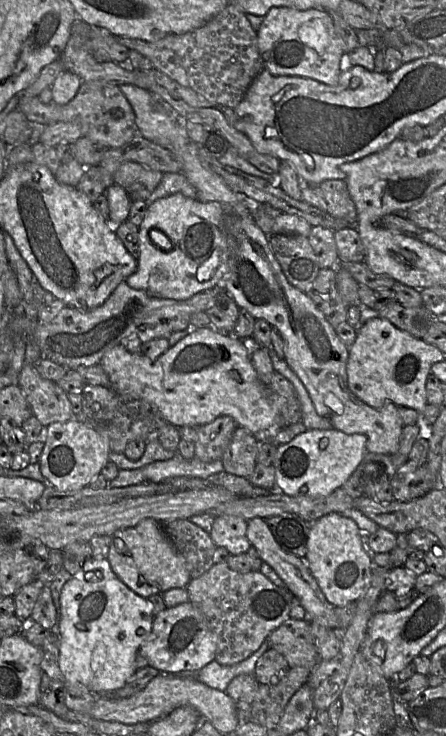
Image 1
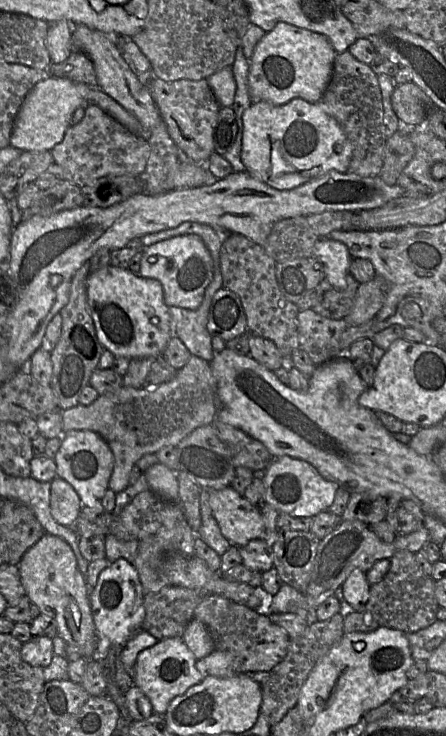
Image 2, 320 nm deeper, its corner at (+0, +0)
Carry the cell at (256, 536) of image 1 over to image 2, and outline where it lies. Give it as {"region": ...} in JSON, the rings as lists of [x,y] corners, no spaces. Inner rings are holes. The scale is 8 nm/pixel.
{"region":[[[230,486],[209,490],[209,500],[213,517],[231,546],[242,547],[251,540],[266,537],[260,510]]]}

